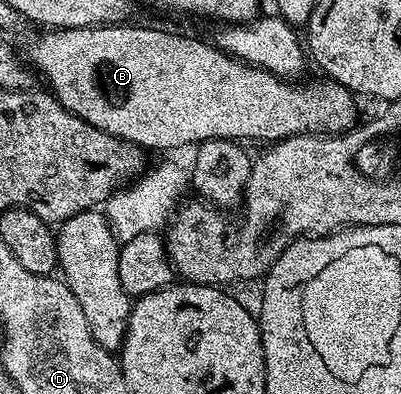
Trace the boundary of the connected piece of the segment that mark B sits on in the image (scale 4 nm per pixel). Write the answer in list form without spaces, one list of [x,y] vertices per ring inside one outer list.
[[[101,25],[99,27],[65,27],[63,29],[48,29],[32,43],[28,55],[32,58],[31,66],[35,68],[44,79],[47,90],[56,96],[56,99],[70,113],[82,117],[90,125],[110,133],[114,137],[123,139],[125,143],[134,143],[141,149],[153,147],[156,151],[168,151],[171,147],[188,147],[205,143],[207,139],[235,139],[237,141],[248,141],[244,139],[268,139],[264,141],[275,141],[277,139],[289,139],[295,135],[342,135],[345,131],[351,131],[357,126],[356,103],[357,96],[347,91],[340,83],[323,81],[324,83],[308,83],[305,87],[296,81],[279,79],[274,73],[263,71],[261,67],[251,67],[232,55],[213,45],[211,42],[203,43],[200,39],[191,39],[188,35],[171,35],[168,31],[159,31],[156,27],[132,27],[133,25]]]

